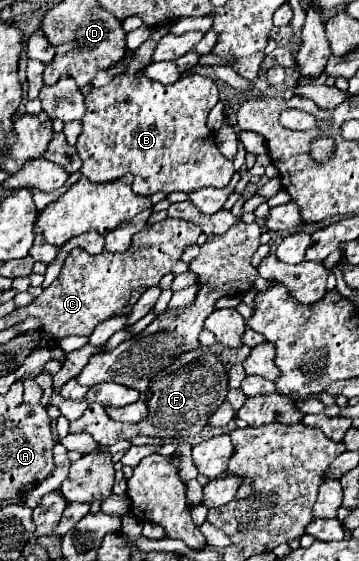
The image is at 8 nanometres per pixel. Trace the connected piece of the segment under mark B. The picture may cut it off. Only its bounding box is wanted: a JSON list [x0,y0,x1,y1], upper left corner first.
[76,73,234,195]

